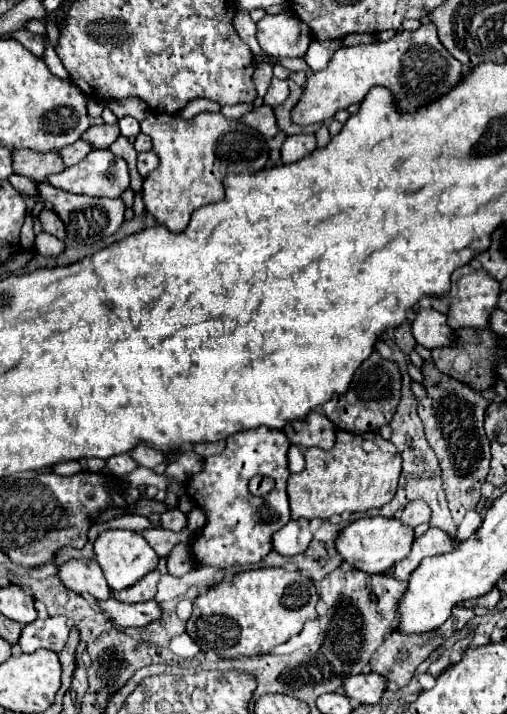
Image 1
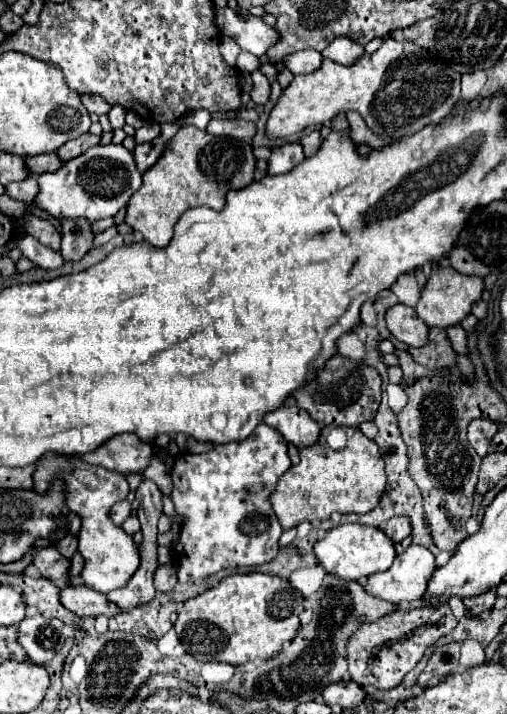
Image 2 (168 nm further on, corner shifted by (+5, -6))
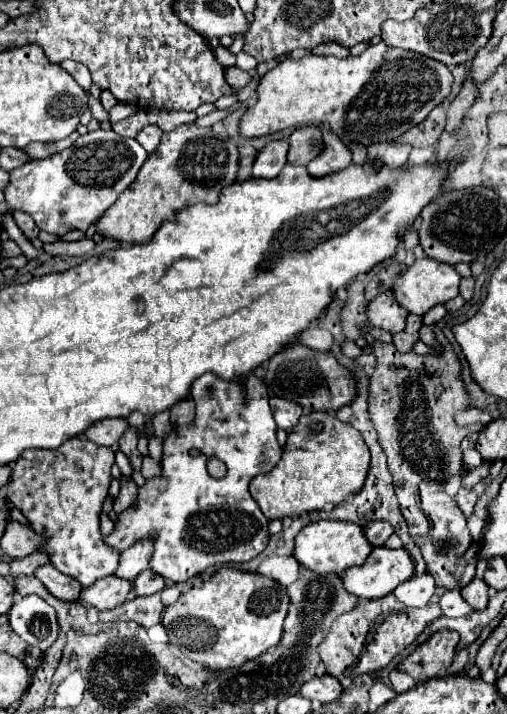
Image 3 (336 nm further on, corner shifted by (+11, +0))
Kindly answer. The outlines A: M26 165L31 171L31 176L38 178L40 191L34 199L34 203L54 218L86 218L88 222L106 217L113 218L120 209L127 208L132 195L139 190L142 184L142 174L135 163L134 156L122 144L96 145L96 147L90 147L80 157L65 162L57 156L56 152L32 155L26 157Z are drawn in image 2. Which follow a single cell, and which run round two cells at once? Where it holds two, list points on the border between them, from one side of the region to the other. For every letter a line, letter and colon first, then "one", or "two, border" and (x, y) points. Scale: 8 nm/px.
A: two, border (63, 161), (62, 165), (56, 170), (43, 172), (37, 177)

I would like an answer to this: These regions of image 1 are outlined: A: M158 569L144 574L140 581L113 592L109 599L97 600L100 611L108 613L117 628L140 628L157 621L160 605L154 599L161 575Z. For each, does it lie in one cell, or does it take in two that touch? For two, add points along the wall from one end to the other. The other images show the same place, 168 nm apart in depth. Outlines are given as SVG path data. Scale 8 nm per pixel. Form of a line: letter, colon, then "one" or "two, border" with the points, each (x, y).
A: two, border (112, 594), (117, 600), (124, 602), (139, 602), (153, 599)

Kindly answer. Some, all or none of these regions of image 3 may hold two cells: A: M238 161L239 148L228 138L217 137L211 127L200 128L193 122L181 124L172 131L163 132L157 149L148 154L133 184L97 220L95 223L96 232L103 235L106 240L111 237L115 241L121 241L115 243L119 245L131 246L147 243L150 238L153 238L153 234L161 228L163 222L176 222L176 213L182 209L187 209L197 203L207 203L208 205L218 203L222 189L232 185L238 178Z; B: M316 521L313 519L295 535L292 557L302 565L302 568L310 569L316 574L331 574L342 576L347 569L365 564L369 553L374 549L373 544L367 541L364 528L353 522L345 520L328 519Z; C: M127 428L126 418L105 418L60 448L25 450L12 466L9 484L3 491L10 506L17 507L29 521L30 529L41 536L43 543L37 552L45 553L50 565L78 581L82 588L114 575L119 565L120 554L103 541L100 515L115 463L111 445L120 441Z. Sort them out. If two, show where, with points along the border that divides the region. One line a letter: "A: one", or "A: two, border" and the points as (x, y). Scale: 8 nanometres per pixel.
A: one
B: one
C: two, border (83, 434), (94, 443), (110, 447)

